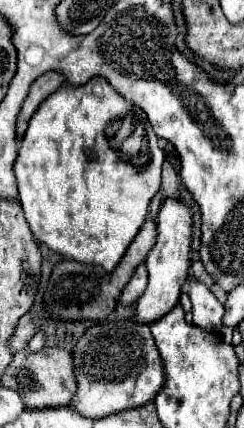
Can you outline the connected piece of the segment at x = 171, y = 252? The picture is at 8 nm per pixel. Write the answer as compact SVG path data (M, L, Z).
M164 198L162 208L158 212L158 240L150 250L146 268L148 268L148 286L140 300L136 302L134 320L142 324L150 324L170 312L178 304L182 284L190 274L190 244L192 244L192 210L182 198Z

